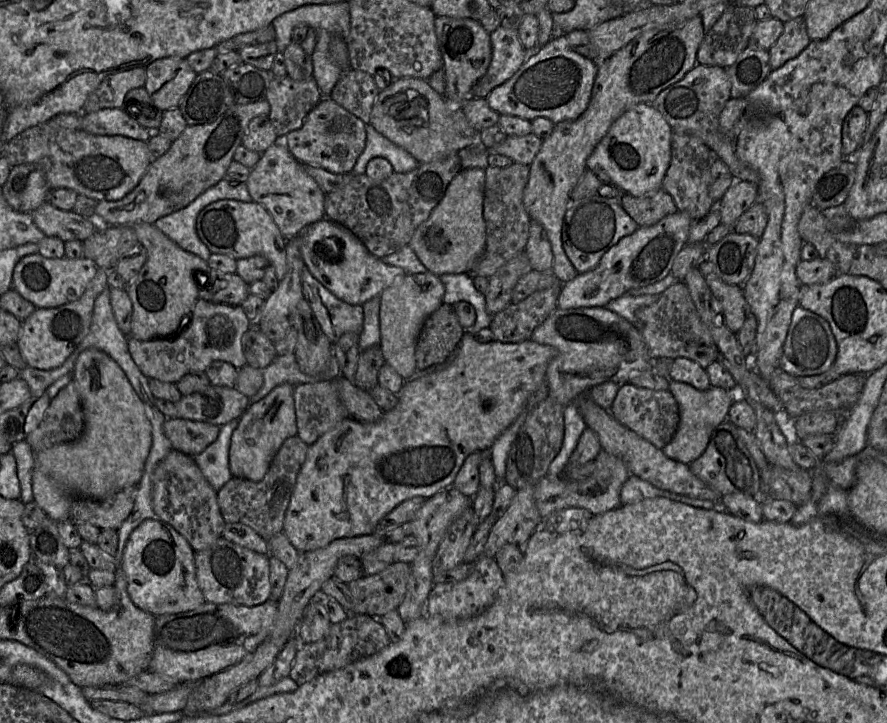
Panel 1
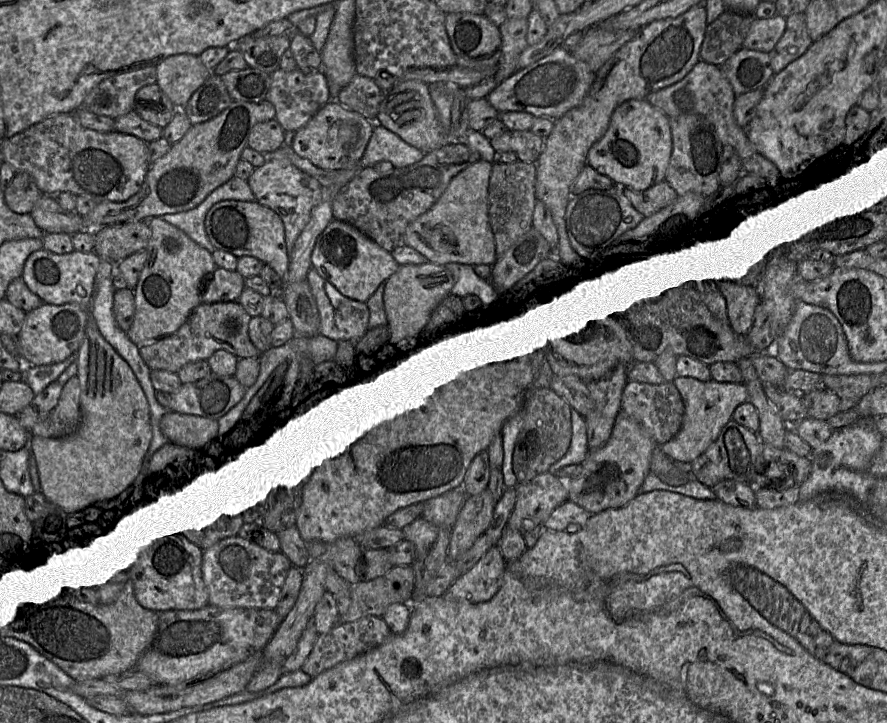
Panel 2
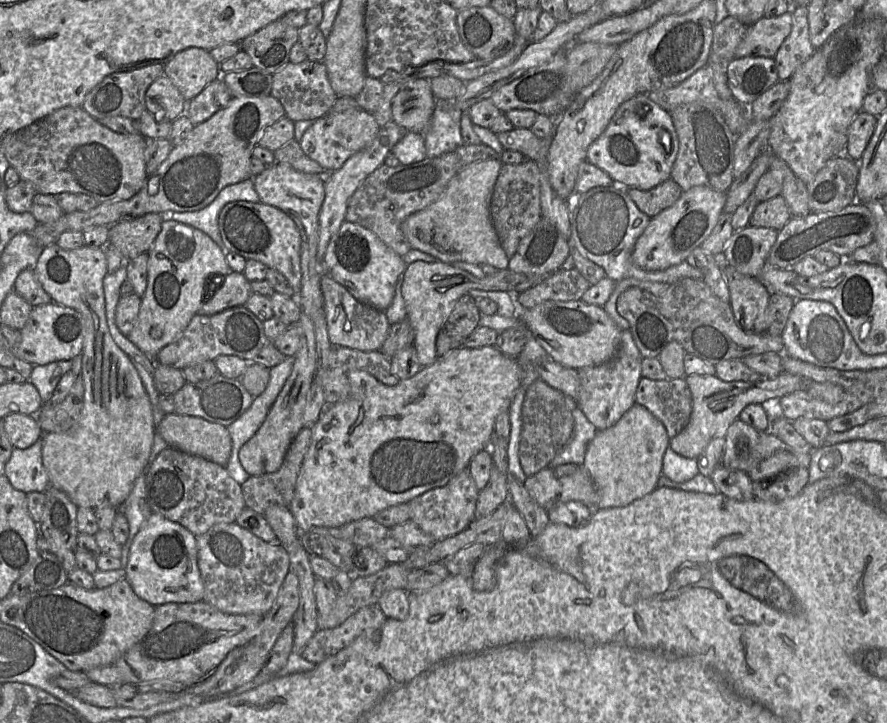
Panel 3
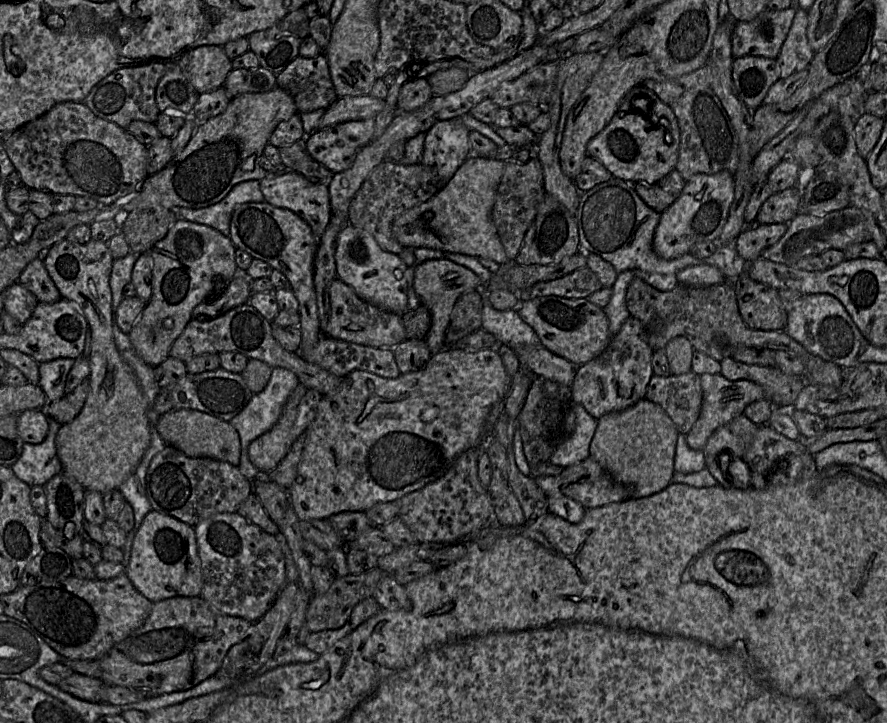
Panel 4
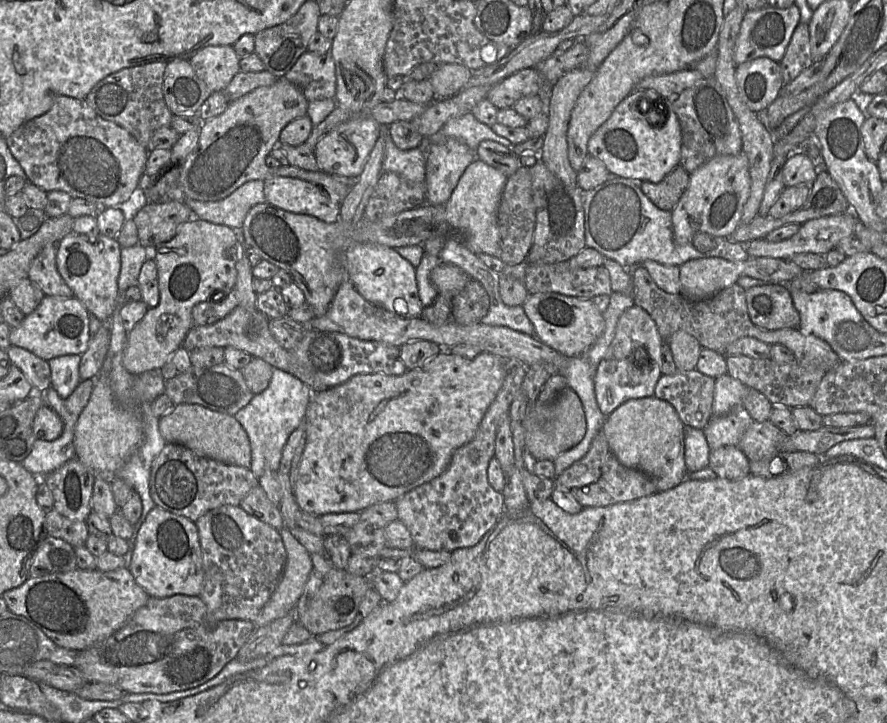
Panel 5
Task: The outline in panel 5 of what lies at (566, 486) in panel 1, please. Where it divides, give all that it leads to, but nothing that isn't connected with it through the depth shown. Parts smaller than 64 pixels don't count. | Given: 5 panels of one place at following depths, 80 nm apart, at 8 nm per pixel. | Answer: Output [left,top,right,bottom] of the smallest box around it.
[601,396,686,492]

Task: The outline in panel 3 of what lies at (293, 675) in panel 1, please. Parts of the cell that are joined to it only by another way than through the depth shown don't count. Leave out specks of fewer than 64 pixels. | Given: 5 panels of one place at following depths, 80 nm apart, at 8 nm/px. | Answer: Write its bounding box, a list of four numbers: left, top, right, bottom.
[302,604,387,664]

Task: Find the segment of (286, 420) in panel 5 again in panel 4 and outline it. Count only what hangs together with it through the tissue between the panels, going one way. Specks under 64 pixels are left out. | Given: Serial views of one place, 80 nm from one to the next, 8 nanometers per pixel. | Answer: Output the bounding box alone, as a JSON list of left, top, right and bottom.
[231,368,300,481]

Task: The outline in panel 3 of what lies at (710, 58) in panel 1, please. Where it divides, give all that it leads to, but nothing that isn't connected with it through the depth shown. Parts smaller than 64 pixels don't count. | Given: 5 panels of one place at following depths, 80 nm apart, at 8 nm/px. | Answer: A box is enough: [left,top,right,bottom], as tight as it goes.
[711,15,748,61]

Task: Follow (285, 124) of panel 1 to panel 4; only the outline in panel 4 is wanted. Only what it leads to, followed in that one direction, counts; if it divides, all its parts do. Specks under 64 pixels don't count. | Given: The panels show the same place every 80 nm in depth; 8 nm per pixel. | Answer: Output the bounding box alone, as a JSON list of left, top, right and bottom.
[276,54,338,115]

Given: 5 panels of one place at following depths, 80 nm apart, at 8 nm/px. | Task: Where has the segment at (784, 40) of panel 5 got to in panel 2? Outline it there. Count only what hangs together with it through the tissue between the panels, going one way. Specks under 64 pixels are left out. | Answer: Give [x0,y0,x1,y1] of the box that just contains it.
[742,15,787,53]

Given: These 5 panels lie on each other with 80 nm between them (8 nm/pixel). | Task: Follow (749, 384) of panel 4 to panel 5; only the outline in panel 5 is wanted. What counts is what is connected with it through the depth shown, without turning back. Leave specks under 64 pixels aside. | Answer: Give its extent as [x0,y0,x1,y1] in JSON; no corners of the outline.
[712,374,749,417]

